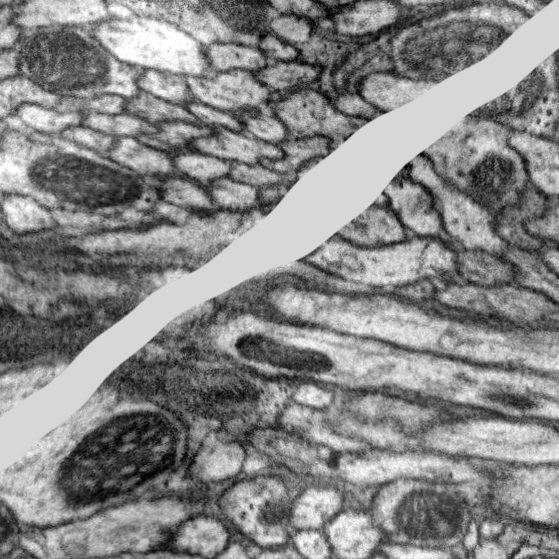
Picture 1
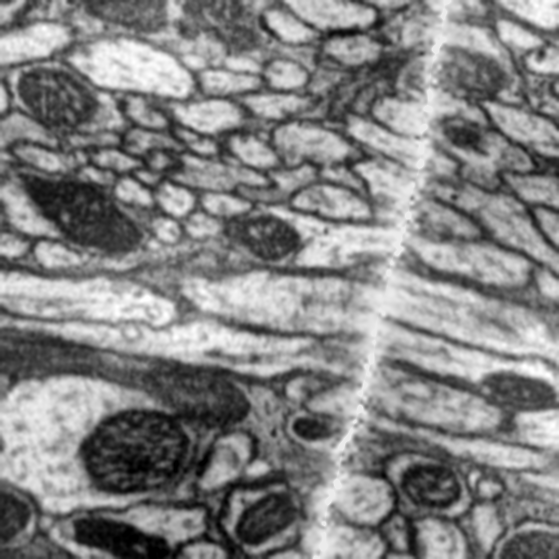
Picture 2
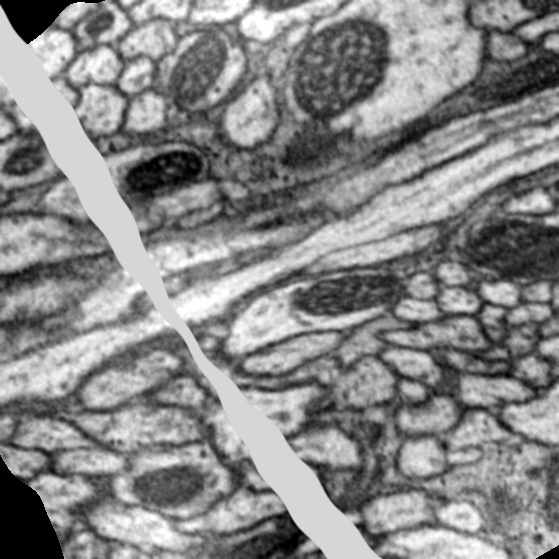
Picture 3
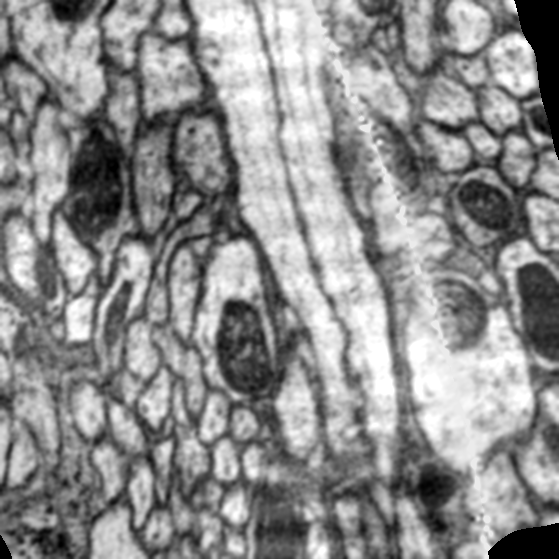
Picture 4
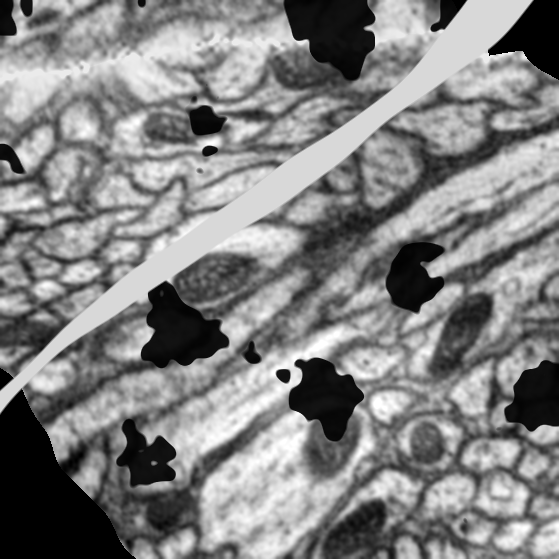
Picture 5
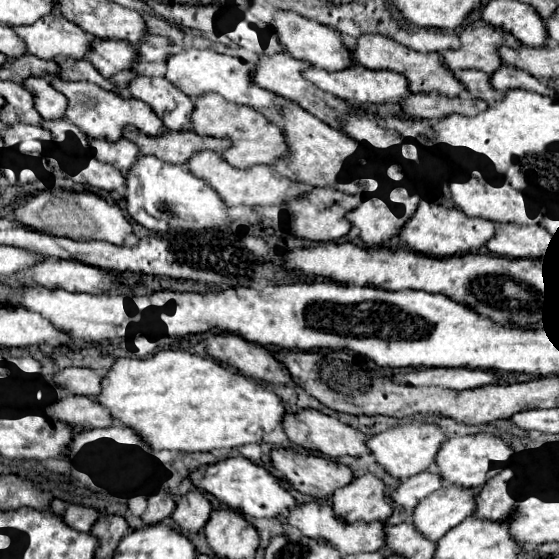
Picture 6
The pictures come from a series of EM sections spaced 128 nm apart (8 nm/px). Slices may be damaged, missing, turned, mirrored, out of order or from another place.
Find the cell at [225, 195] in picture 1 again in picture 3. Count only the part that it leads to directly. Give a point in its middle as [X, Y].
[422, 285]

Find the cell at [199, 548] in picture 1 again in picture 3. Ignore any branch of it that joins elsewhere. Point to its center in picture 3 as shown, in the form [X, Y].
[223, 5]

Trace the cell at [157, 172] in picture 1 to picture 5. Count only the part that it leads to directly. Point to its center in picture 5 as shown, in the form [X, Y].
[42, 292]

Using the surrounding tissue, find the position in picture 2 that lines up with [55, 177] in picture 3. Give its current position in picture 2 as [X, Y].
[419, 455]

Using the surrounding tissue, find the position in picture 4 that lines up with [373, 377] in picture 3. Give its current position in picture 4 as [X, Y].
[141, 339]

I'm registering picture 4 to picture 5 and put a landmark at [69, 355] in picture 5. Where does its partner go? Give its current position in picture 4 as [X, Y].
[298, 535]

